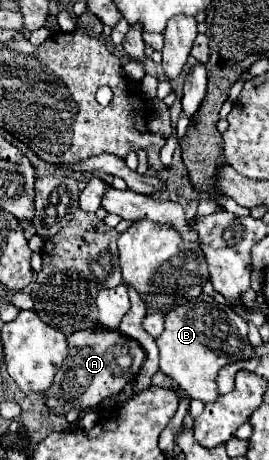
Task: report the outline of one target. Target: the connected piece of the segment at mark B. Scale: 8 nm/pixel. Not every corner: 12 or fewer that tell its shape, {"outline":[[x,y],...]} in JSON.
{"outline":[[213,296],[177,306],[159,368],[191,398],[219,398],[217,374],[247,360],[247,322]]}

